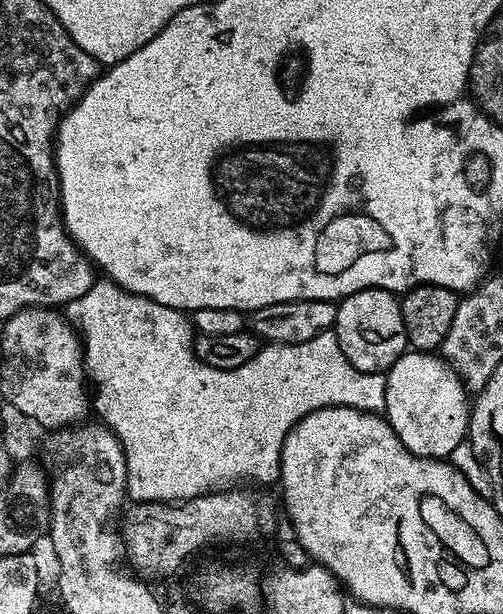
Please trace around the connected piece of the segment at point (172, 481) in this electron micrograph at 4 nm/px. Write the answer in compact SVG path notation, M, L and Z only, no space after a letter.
M97 279L94 280L91 291L87 291L83 295L79 295L79 299L75 299L71 304L64 306L63 309L64 316L67 318L70 325L77 330L80 338L81 344L83 346L83 356L85 359L85 371L88 380L91 382L92 397L91 405L95 410L97 408L97 413L102 422L109 426L109 430L115 434L119 439L119 443L123 447L125 452L125 458L127 459L127 483L125 488L127 490L128 496L132 498L134 502L140 503L143 501L163 501L166 503L180 503L182 501L190 501L193 497L203 497L207 493L212 493L214 491L224 490L226 487L236 486L238 483L249 483L245 481L258 481L261 485L269 485L278 480L281 475L281 452L283 451L283 443L287 439L287 435L296 425L301 422L297 418L297 413L301 413L301 409L305 409L305 349L277 349L277 373L230 373L228 369L224 369L221 373L213 373L215 367L207 367L207 363L203 363L195 355L193 350L193 339L195 336L195 330L193 328L193 322L182 310L172 309L167 307L163 303L155 303L155 299L150 297L144 297L143 295L135 295L134 293L128 293L123 287L119 287L114 281L108 279Z

